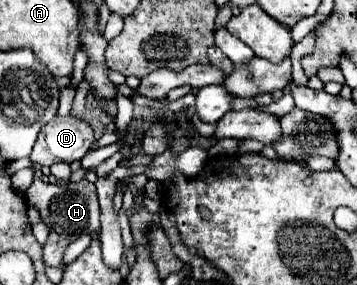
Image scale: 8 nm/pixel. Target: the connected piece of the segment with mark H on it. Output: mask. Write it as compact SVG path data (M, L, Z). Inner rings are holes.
M39 179L33 181L33 185L25 191L25 201L41 213L43 223L49 227L49 239L43 247L43 261L45 265L53 267L63 267L63 253L69 243L79 239L83 233L95 235L99 231L99 203L97 203L97 193L95 185L89 183L87 179L81 179L77 183L69 183L67 189L57 189L57 195L53 199L55 205L39 205Z

